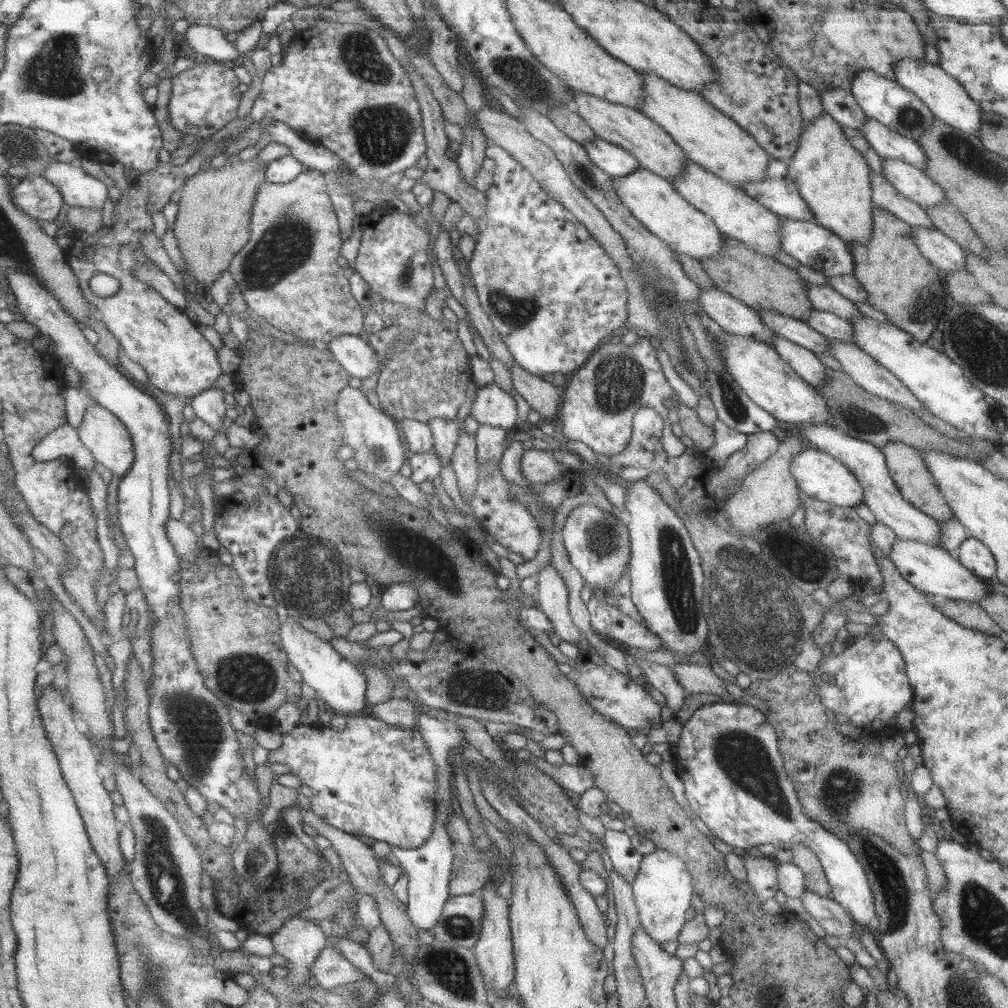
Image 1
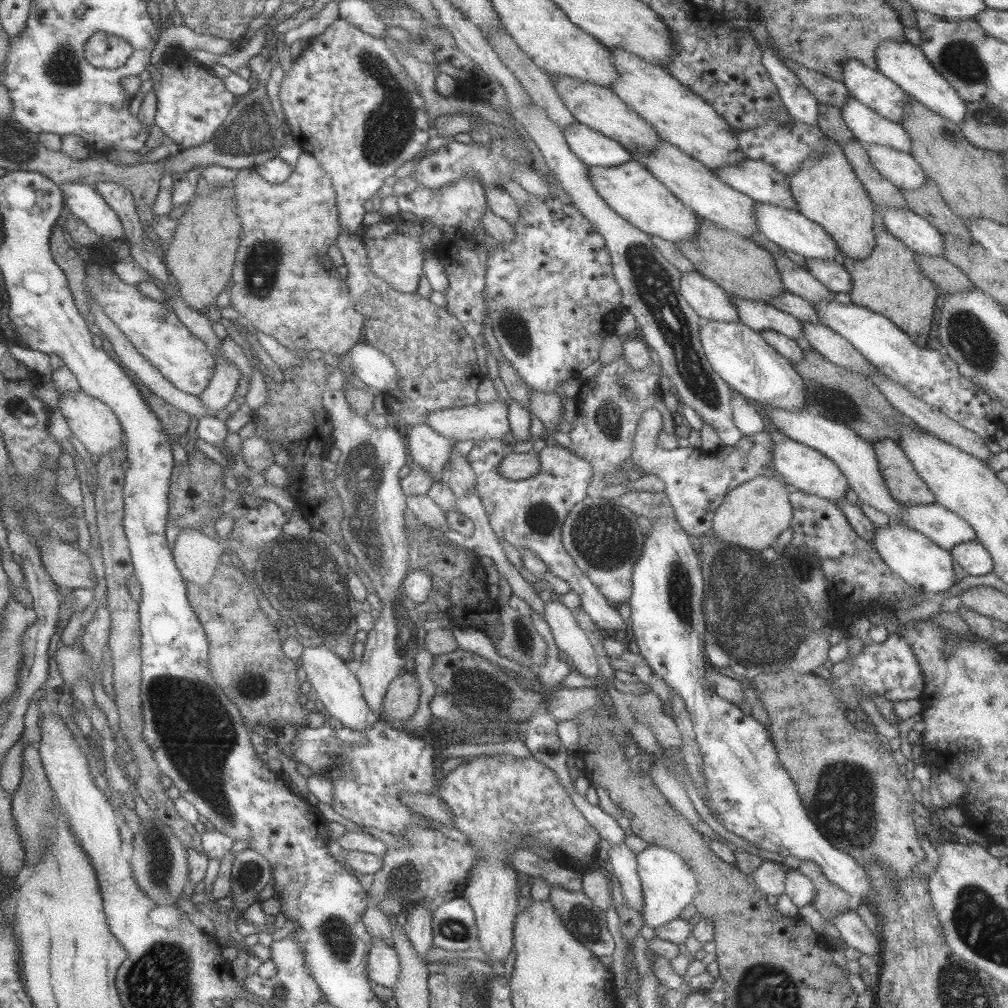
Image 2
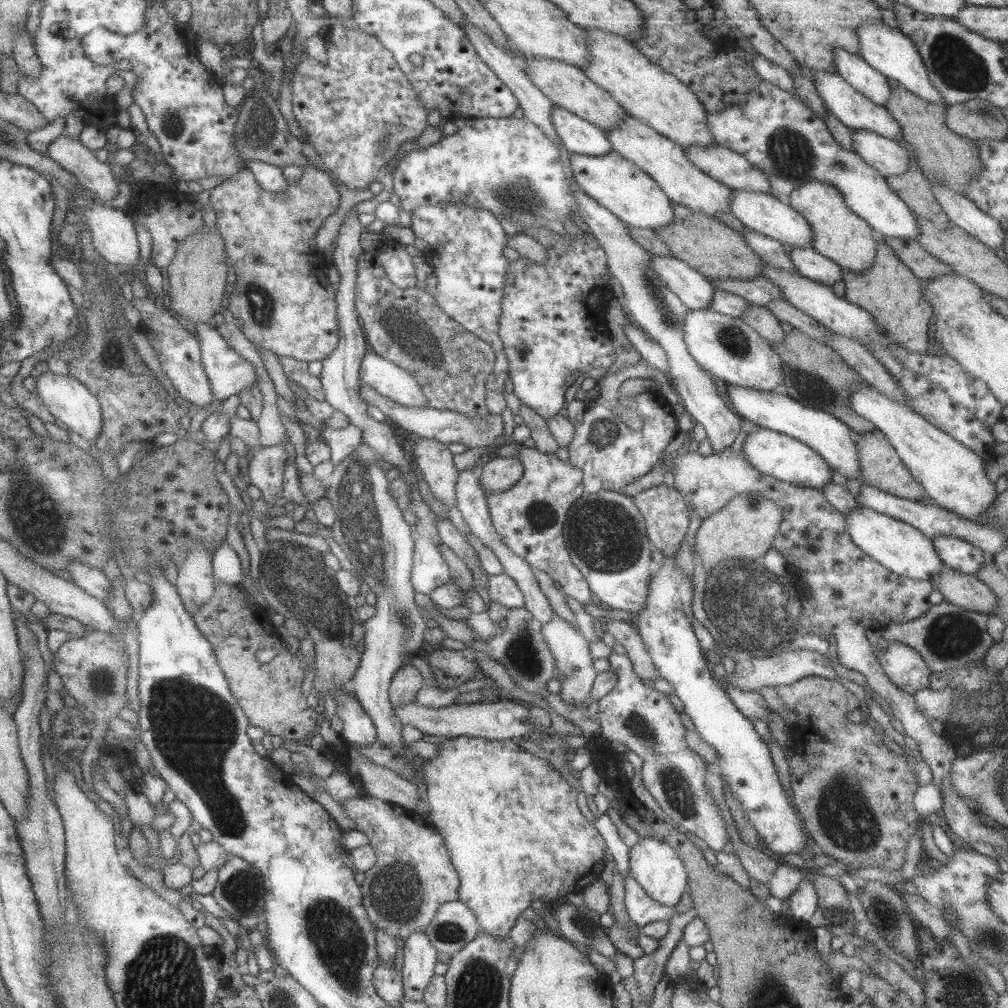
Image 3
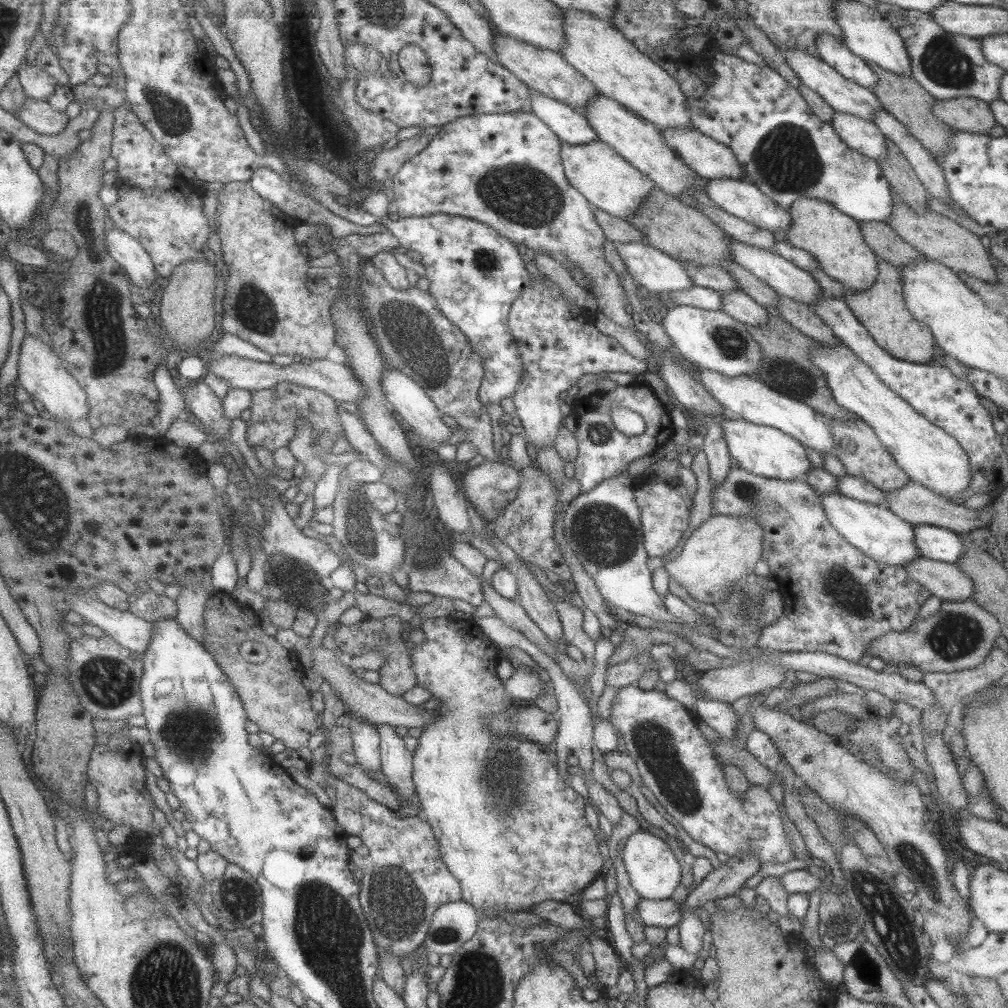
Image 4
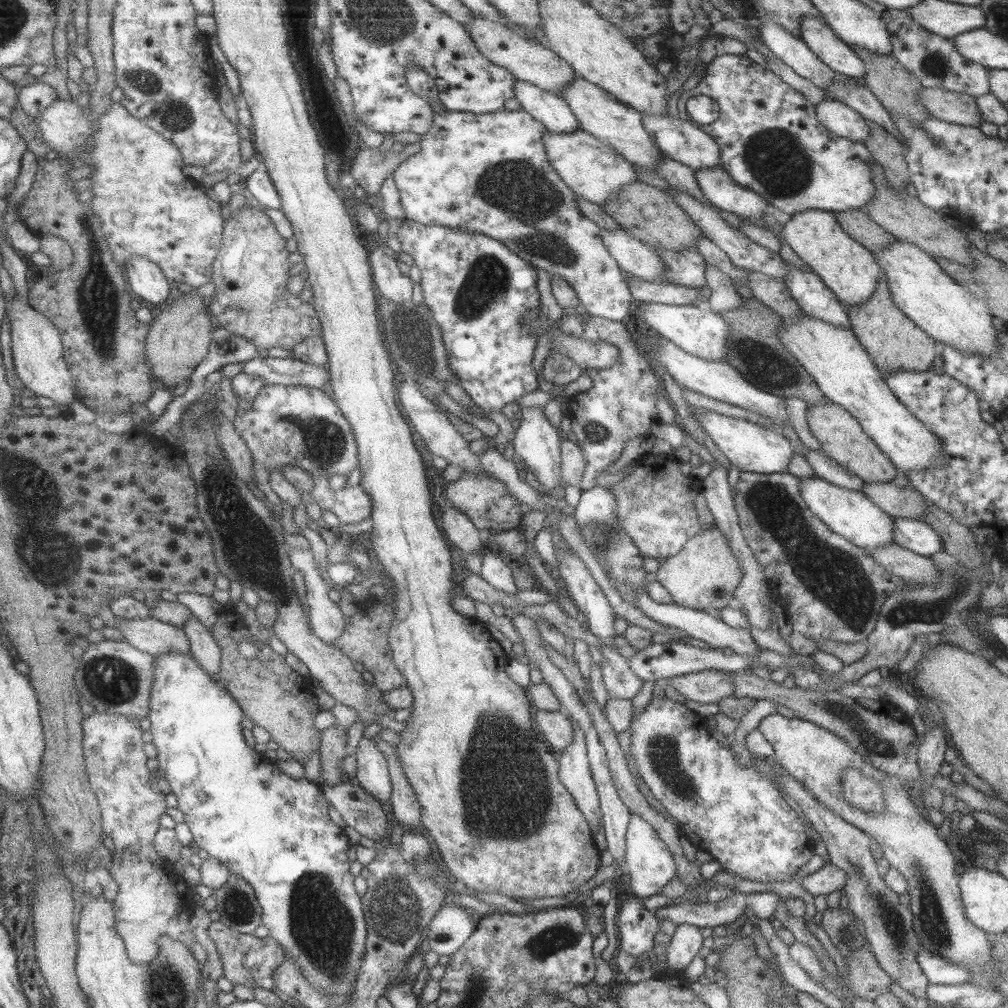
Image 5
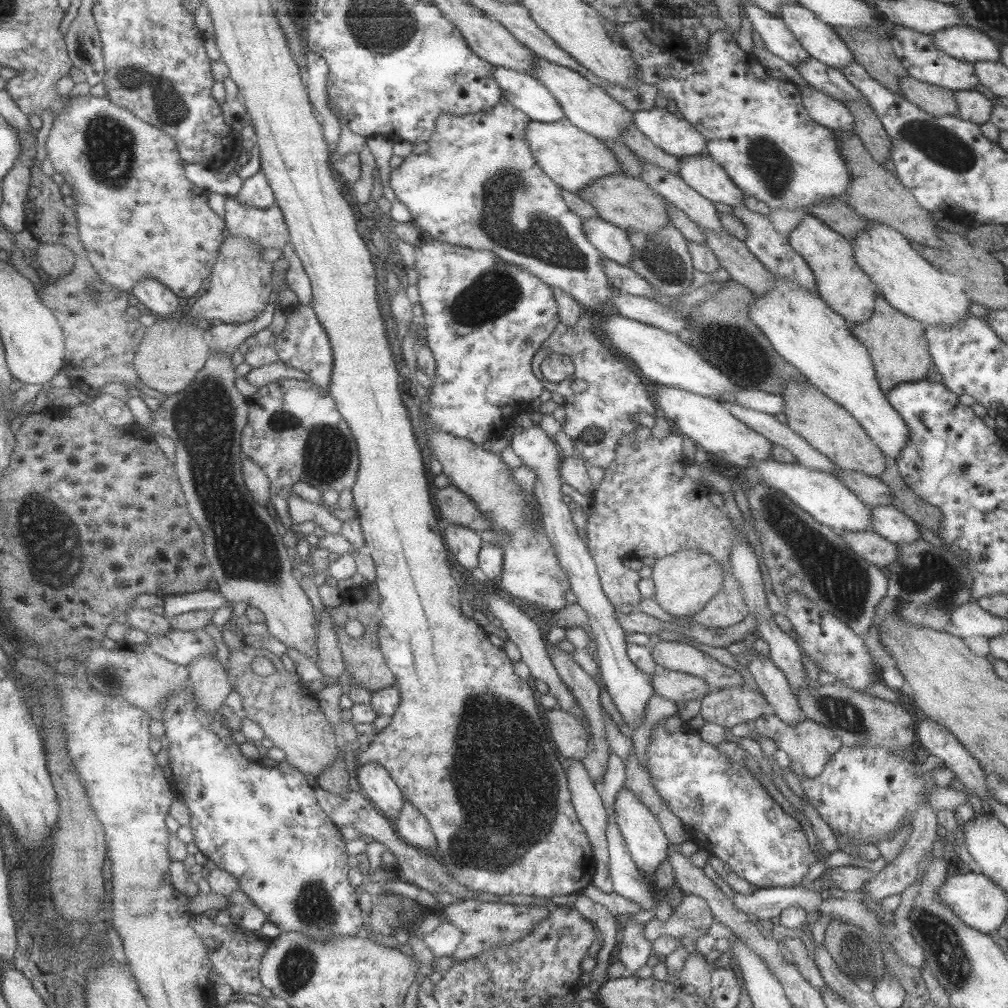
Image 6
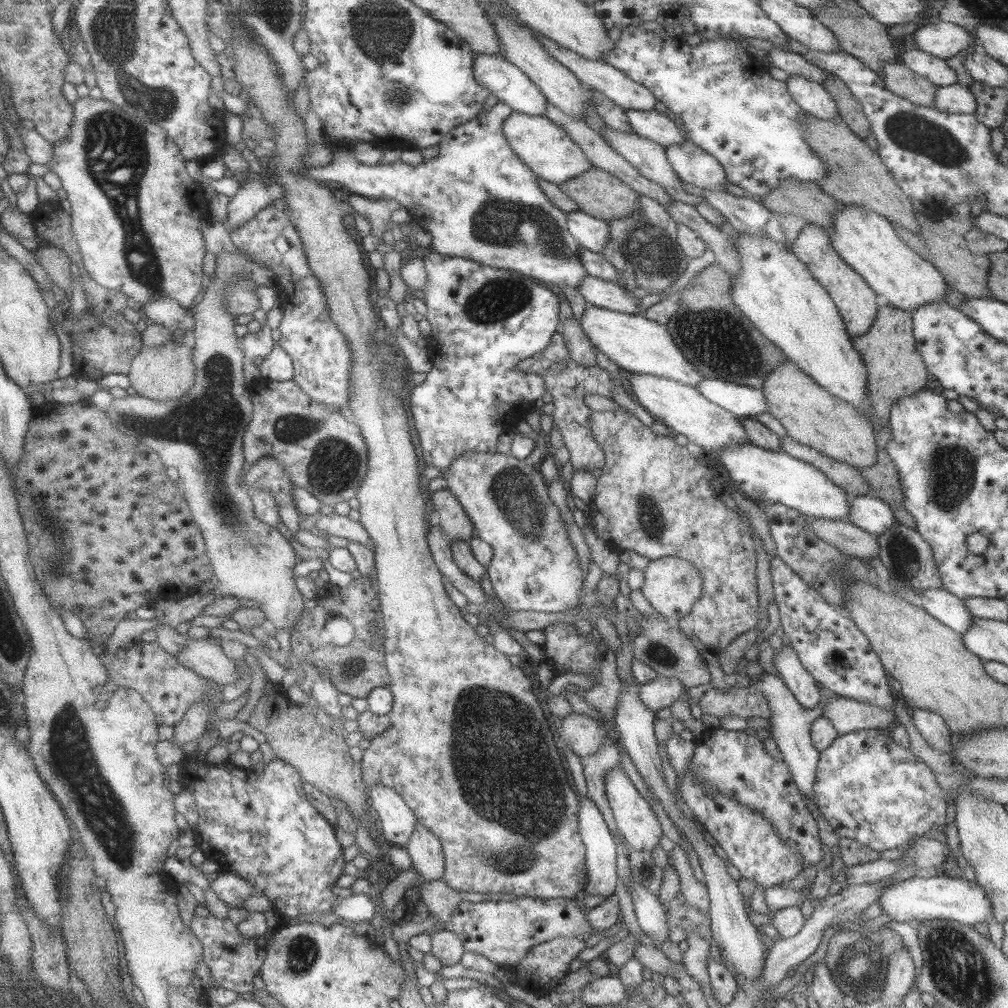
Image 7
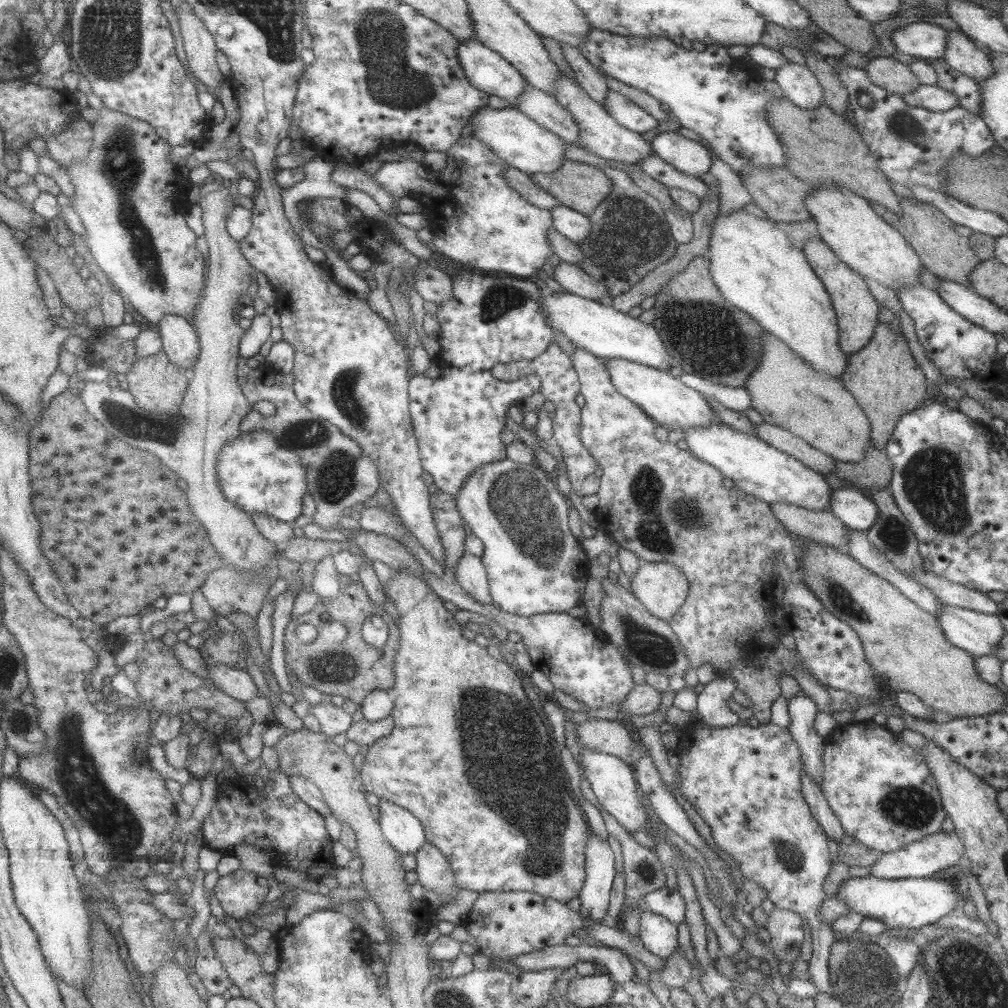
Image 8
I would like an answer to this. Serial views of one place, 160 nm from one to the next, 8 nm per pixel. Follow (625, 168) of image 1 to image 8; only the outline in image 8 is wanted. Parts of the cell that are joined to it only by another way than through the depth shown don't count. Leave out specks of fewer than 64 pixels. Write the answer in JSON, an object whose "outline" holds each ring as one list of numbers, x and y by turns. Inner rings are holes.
{"outline":[[476,40,461,41,457,59,469,85,488,96,503,98,511,106,527,84,515,67]]}

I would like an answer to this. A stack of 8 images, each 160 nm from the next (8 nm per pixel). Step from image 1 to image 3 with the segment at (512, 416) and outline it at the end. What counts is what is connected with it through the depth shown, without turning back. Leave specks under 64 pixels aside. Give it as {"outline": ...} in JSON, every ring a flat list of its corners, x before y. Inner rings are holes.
{"outline":[[361,382,356,388,357,394,360,394,362,401,367,406,375,406,385,416,386,421,392,422,407,430,407,432,422,438,429,438,440,442,441,444,451,444,451,442,459,442,467,448,479,448,491,445,492,442,503,434,503,420,499,414,487,413,485,416,476,416,473,420,466,418,464,414,453,412,452,410,437,410,436,408,411,408,410,406,401,406,391,399,387,399,376,390,373,390,367,384]]}

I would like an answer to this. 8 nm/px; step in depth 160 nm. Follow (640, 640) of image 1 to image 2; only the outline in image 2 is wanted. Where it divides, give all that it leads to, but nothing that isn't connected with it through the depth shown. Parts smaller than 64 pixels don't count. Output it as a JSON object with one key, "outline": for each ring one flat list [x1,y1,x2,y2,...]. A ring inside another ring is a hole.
{"outline":[[480,440,472,446,466,459,469,461,471,470,475,473,477,495,481,500,481,505,485,510,489,527,497,538,509,543,515,547,515,550,521,554,521,551,531,551,535,556,545,564,546,571,551,575,567,582,570,590,573,590,579,596,580,607,589,615,593,624,598,630,603,629,607,634,617,637,627,637,629,635,629,623,622,620,617,608,610,604,608,600,601,594,600,590,589,581,579,568,573,563,569,554,563,549,560,540,560,532,563,522,571,509,577,502,586,498,589,493,588,480,592,475,590,464,575,456,572,451,567,448,558,446,553,442,548,442,538,453,539,472,535,476,524,478,523,480,507,480,503,478,497,470,499,461,505,456,509,450,510,443,506,440]]}

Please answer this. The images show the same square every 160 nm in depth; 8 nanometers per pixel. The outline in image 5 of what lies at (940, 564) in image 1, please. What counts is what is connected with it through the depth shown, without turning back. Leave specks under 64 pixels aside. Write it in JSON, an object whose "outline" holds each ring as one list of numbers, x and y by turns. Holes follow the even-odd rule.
{"outline":[[819,477,799,479,801,499,807,509,823,522,831,533,845,538,849,543,862,547,867,553,885,544,893,543,893,518,873,505,861,491,835,486]]}

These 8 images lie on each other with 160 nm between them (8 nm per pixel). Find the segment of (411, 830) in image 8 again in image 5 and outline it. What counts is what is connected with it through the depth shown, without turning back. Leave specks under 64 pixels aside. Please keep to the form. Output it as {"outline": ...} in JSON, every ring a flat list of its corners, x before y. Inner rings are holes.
{"outline":[[361,737,353,750,356,771,353,781,380,803,389,802,391,782,383,753,375,746,374,739]]}

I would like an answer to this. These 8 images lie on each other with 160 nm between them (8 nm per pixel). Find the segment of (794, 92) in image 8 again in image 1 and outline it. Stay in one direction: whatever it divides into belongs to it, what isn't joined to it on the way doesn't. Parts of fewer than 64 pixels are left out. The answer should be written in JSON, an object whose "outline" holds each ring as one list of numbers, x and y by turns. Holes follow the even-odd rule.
{"outline":[[881,159,882,176,905,198,921,208,935,206,945,201,942,188,931,180,920,168,899,159]]}

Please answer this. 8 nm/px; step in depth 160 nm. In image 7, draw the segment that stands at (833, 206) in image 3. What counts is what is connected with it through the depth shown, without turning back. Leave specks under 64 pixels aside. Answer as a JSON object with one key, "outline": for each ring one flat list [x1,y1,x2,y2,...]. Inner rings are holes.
{"outline":[[806,224,799,236,789,246,789,250,809,269,811,276,823,286,829,294,841,315,846,333,850,336,865,334,872,325,877,314,877,295,867,286,864,280,854,270,851,270,832,249,829,240,829,230,815,224]]}

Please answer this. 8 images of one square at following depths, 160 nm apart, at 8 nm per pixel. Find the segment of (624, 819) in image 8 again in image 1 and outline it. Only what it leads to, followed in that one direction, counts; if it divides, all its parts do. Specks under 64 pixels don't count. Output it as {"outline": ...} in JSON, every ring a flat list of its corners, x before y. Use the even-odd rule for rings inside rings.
{"outline":[[655,849,649,854,642,855,641,862,638,866,636,877,632,886,632,895,635,906,638,910,640,926,643,930,657,943,668,940,676,940,678,930,683,926,685,920,685,910,689,908,691,896,694,892,694,880,689,874,685,863,674,854,661,849]]}

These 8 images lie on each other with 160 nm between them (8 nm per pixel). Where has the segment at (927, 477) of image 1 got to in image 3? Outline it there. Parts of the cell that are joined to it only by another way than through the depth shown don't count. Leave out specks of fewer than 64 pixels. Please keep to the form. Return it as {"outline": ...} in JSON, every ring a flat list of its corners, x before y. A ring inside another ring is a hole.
{"outline":[[873,429,859,434,854,432,852,442,854,442,856,452,858,452,860,478,862,478,862,482,865,485,873,486,883,492,887,492,887,494,907,500,916,501,919,498,923,498,923,496,927,496,923,488,904,467,895,449,887,442,884,434,879,432,879,430]]}

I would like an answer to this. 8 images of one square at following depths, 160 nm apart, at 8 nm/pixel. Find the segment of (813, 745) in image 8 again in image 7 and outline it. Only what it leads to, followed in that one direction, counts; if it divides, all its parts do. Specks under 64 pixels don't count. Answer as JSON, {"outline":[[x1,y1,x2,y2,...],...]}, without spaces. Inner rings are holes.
{"outline":[[781,644,781,649,775,651,774,656,776,659,773,665,779,672,779,678,786,684,800,706,807,710,817,706,821,695,816,680,803,668,791,646]]}

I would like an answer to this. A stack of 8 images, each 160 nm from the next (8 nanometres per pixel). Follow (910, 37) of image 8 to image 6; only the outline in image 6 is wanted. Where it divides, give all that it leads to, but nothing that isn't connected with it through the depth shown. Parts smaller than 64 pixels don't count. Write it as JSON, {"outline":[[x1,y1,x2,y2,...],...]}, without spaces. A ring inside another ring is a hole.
{"outline":[[953,24,933,33,933,47,960,61,974,63,980,60,999,60,995,42,981,30,966,25]]}

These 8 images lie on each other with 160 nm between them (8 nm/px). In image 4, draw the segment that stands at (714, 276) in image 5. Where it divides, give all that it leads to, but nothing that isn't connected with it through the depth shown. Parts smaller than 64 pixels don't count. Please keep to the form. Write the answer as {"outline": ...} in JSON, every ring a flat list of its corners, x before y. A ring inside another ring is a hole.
{"outline":[[739,290,720,292,719,310,751,326,764,325,769,315,767,308,757,304,750,296]]}

